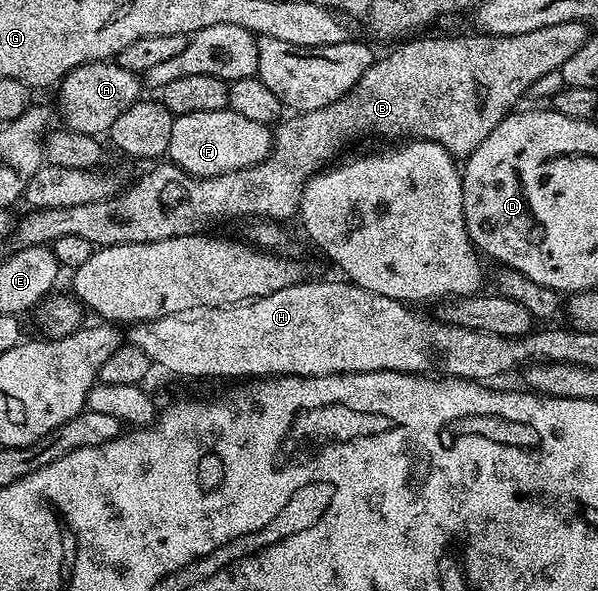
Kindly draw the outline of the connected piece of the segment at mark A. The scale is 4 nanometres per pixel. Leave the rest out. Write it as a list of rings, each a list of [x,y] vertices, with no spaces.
[[[114,60],[85,63],[73,71],[69,71],[57,86],[59,92],[59,113],[63,116],[62,124],[68,129],[84,133],[90,137],[106,134],[117,123],[117,115],[125,111],[134,101],[140,100],[141,81],[136,74],[125,71]]]

